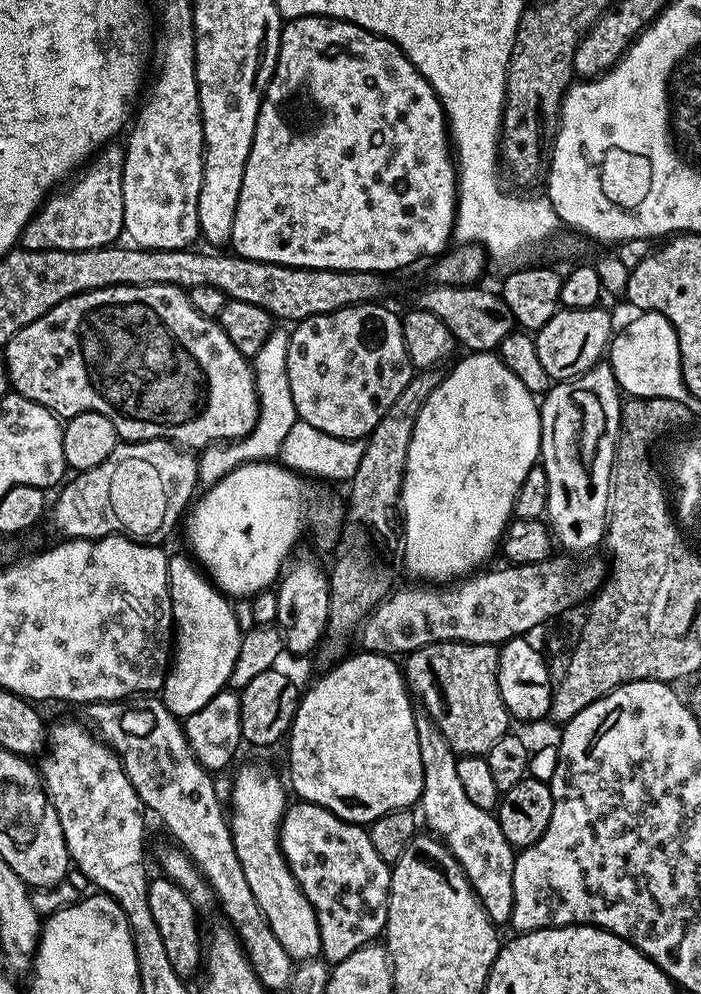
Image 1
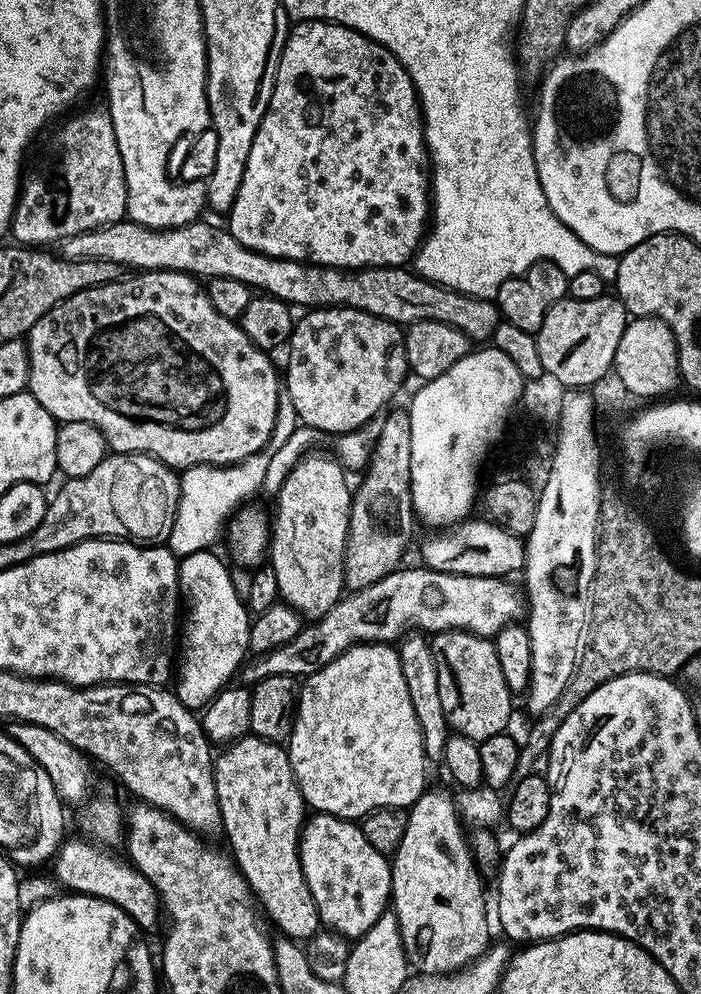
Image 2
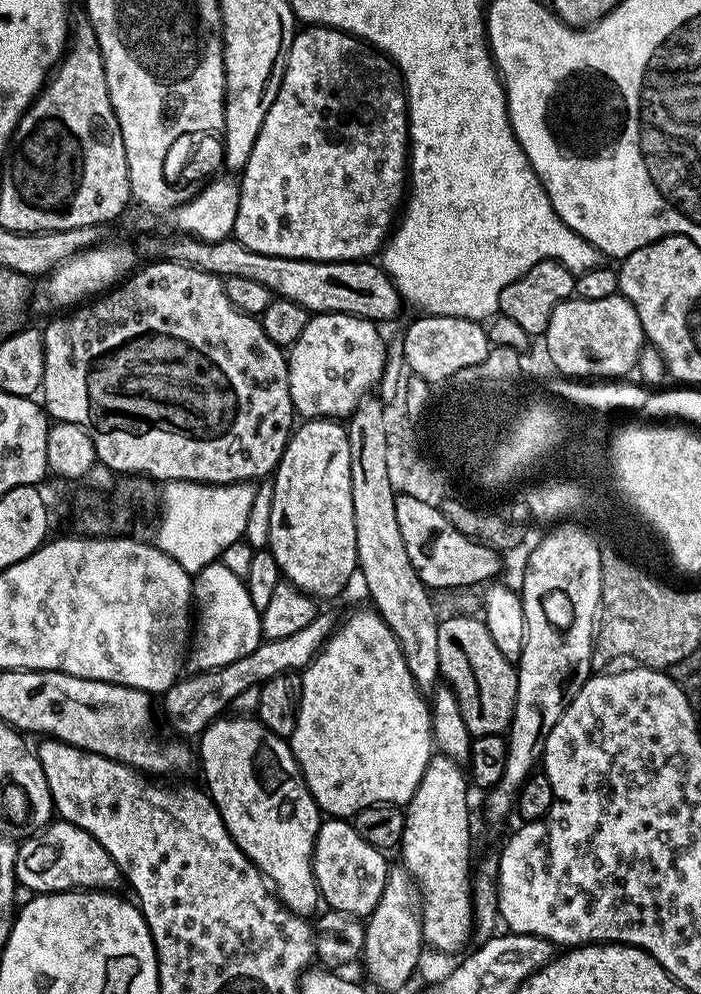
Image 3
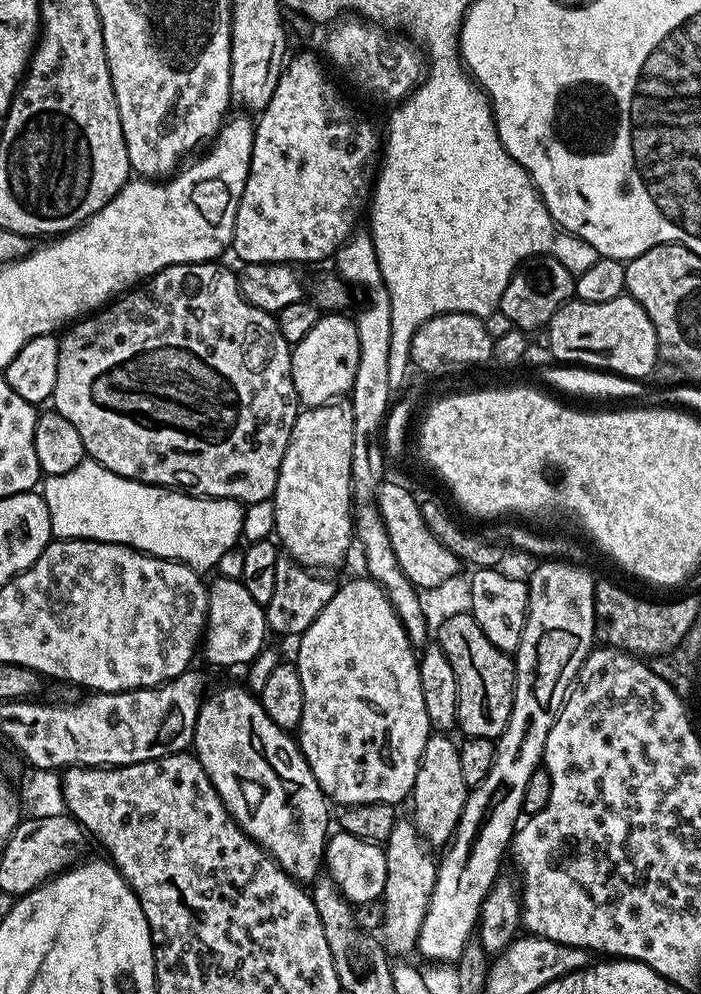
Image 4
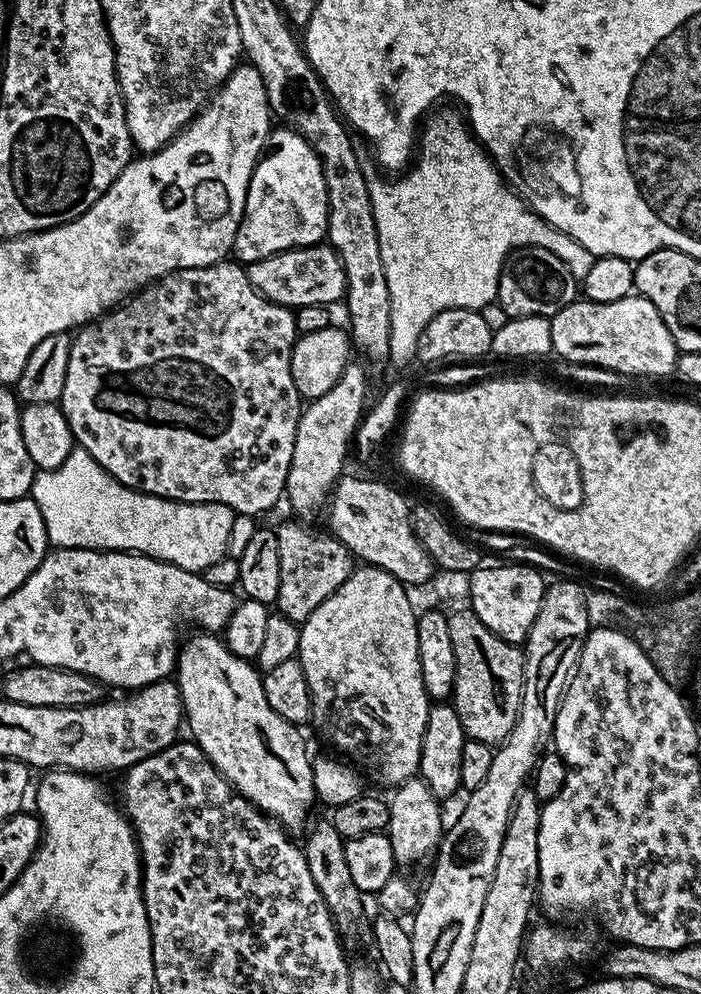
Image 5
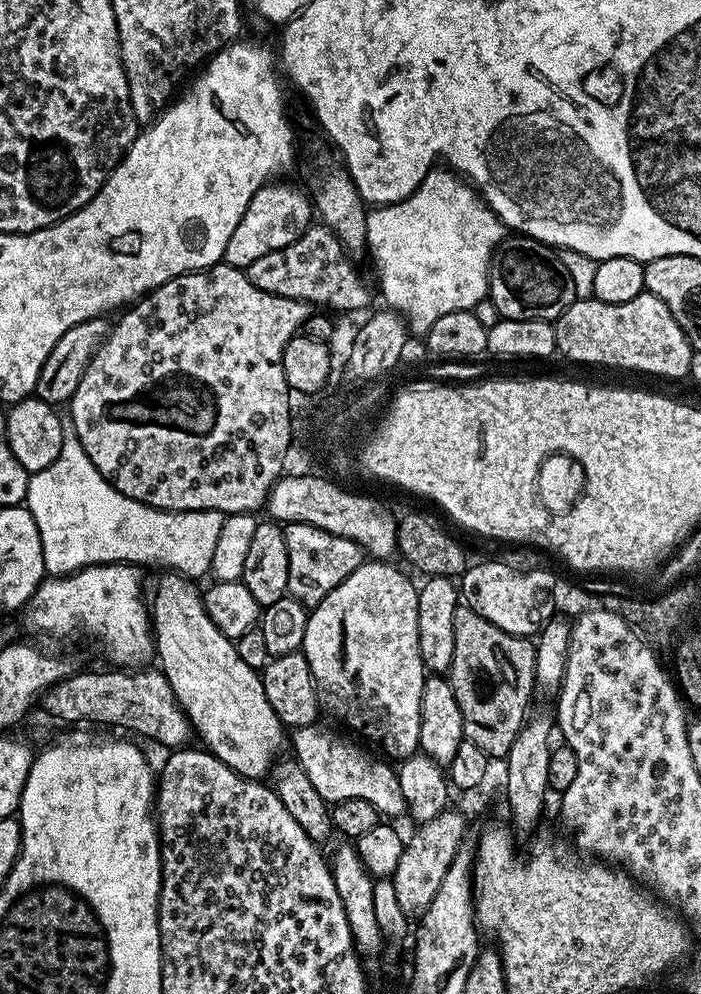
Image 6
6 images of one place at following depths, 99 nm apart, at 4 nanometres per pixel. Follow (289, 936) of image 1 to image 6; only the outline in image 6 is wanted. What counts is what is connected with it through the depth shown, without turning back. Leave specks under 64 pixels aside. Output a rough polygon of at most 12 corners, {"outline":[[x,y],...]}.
{"outline":[[164,574],[154,656],[203,747],[260,780],[286,728],[201,589]]}

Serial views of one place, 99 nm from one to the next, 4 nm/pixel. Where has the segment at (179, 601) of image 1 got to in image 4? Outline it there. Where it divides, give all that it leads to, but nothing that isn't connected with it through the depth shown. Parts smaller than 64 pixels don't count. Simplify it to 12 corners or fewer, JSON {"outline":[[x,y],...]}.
{"outline":[[239,578],[207,585],[202,656],[247,666],[265,647],[264,609]]}

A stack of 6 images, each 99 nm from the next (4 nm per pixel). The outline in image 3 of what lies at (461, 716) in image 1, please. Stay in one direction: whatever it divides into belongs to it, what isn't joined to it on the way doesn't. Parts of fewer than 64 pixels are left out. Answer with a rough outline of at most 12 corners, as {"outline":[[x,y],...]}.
{"outline":[[483,619],[438,623],[443,683],[473,737],[501,735],[518,678]]}

